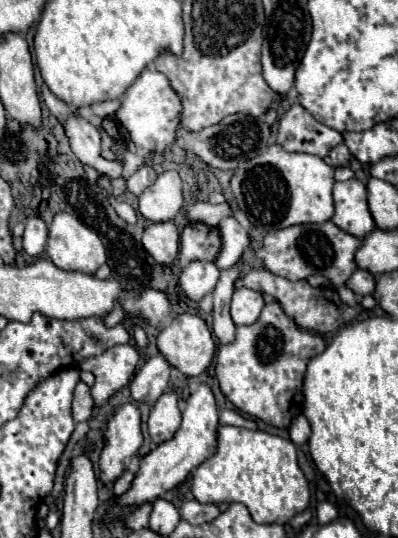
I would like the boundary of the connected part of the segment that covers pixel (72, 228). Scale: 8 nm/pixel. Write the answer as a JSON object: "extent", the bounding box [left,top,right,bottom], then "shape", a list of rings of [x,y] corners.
{"extent":[46,212,106,274],"shape":[[[60,212],[54,216],[54,220],[50,224],[46,252],[60,270],[94,274],[102,264],[106,264],[106,248],[104,248],[102,240],[98,238],[98,234],[94,230],[90,230],[88,226],[84,226],[76,216],[70,216],[66,212]]]}

